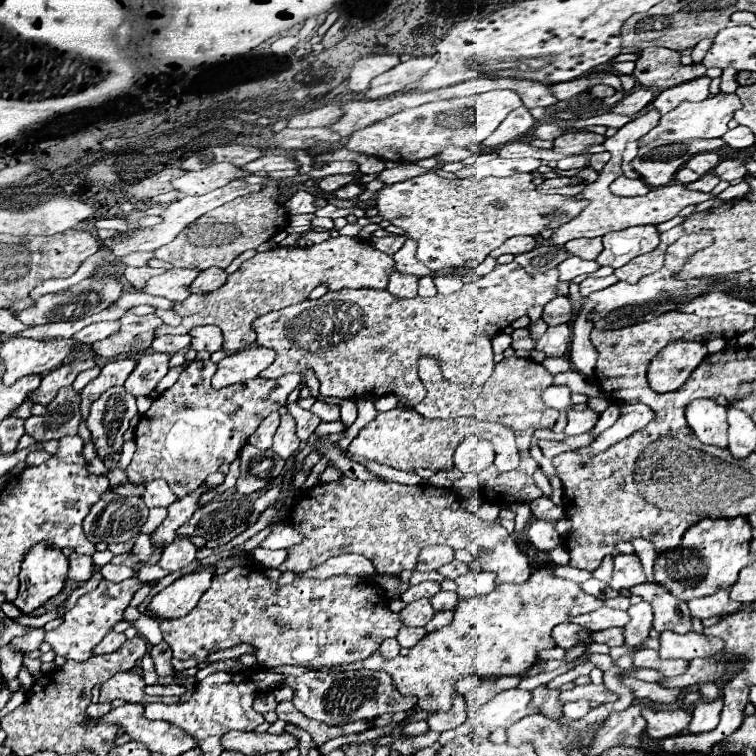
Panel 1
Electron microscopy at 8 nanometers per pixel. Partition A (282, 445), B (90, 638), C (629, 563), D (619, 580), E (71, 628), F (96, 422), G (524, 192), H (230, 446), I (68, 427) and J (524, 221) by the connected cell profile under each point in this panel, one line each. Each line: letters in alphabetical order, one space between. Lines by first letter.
A
B E
C D
F
G J
H
I

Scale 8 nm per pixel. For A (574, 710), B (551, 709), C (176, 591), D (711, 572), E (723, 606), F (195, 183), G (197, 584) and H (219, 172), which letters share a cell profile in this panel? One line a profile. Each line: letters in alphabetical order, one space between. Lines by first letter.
A
B
C G
D
E
F H

